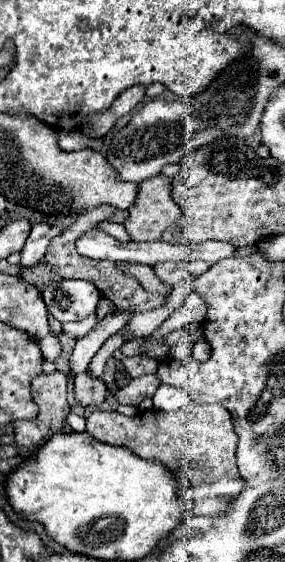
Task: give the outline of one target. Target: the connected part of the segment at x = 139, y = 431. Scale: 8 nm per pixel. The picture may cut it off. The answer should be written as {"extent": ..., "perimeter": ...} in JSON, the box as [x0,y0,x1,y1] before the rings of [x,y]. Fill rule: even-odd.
{"extent":[86,404,246,516],"perimeter":[[[190,404],[176,412],[146,410],[136,416],[94,410],[86,418],[86,432],[98,442],[130,448],[144,460],[158,460],[180,482],[180,496],[190,502],[186,516],[220,516],[246,488],[236,466],[236,432],[230,412],[220,404]]]}

